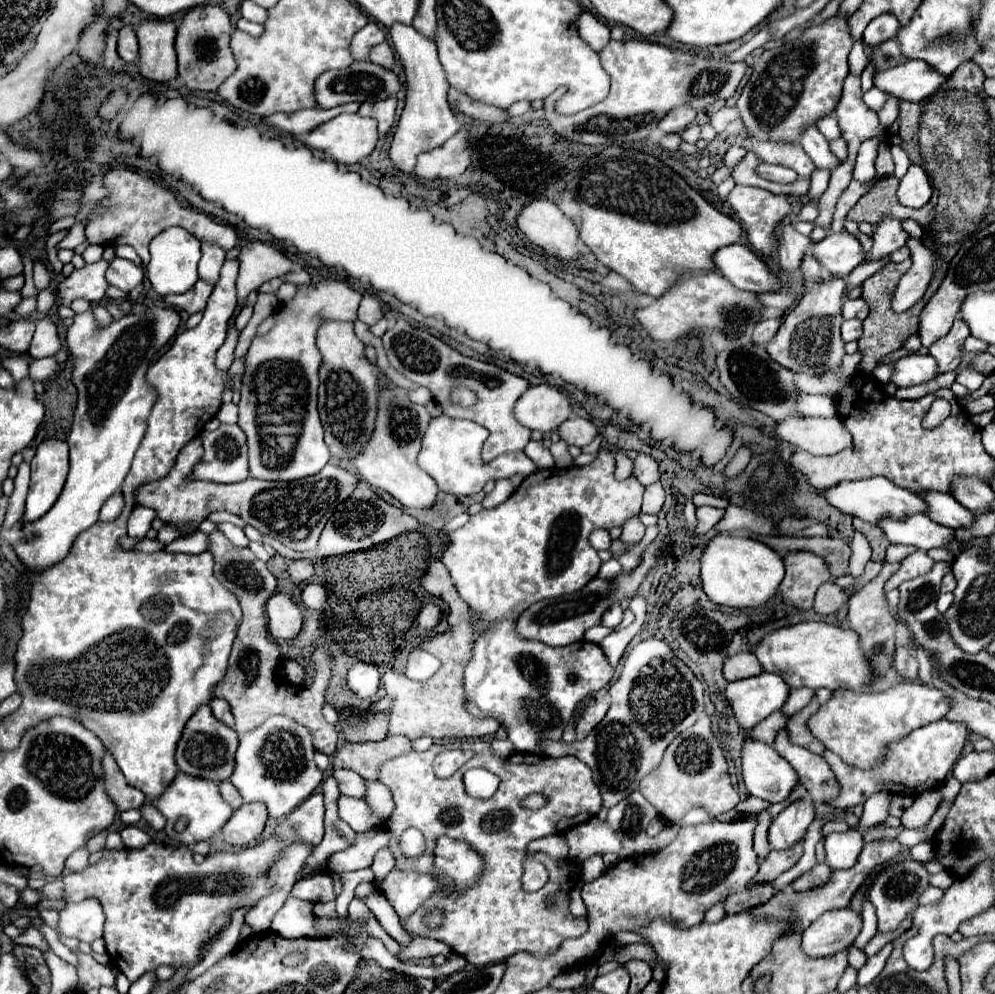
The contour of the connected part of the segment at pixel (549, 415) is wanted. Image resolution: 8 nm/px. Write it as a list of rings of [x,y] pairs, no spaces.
[[[548,384],[530,386],[514,408],[516,420],[522,426],[540,432],[550,432],[558,428],[560,422],[568,420],[570,412],[572,406],[568,398]]]

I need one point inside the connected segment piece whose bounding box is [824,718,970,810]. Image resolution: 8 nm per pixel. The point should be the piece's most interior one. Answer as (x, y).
(921, 761)

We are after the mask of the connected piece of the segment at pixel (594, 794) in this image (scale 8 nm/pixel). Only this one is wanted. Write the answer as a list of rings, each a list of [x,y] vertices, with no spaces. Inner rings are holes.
[[[464,740],[456,744],[434,744],[426,752],[410,752],[398,758],[392,758],[380,766],[380,782],[386,784],[396,802],[394,814],[388,818],[386,828],[392,830],[390,848],[396,858],[396,866],[400,870],[418,870],[430,872],[432,866],[432,846],[438,836],[462,838],[472,842],[472,846],[484,854],[486,868],[480,876],[480,882],[470,890],[464,890],[458,896],[440,896],[436,894],[428,900],[420,912],[408,920],[408,928],[420,936],[424,930],[430,930],[428,938],[436,938],[448,942],[452,950],[464,956],[472,966],[486,966],[508,960],[512,954],[526,950],[532,954],[550,954],[554,952],[562,940],[582,936],[588,930],[586,918],[572,916],[568,902],[572,888],[580,882],[580,872],[576,862],[572,860],[554,860],[548,856],[544,862],[550,870],[548,884],[538,892],[526,892],[522,888],[522,860],[526,856],[526,846],[532,840],[562,834],[572,826],[578,826],[592,816],[596,816],[602,808],[600,788],[592,780],[592,770],[580,762],[576,756],[564,758],[548,758],[538,754],[514,756],[512,760],[500,760],[492,754],[488,740]],[[448,748],[474,750],[474,758],[470,758],[454,776],[442,780],[432,772],[432,760],[436,754]],[[482,766],[494,772],[500,778],[500,786],[490,800],[474,800],[466,794],[462,776],[468,768]],[[528,794],[546,796],[546,806],[530,812],[520,806],[522,798]],[[406,828],[422,830],[426,850],[416,858],[406,858],[398,846],[398,838]],[[556,894],[556,906],[546,908],[546,898]],[[430,908],[440,908],[444,920],[438,928],[428,928],[424,916],[430,914]]]

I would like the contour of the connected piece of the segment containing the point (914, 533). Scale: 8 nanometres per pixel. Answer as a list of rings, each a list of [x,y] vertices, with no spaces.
[[[916,514],[906,520],[884,518],[878,522],[878,526],[884,530],[884,534],[888,536],[890,542],[910,544],[910,546],[916,546],[924,552],[928,552],[932,548],[942,548],[942,546],[948,546],[950,542],[954,542],[952,528],[946,528],[938,522],[932,522],[924,514]]]

